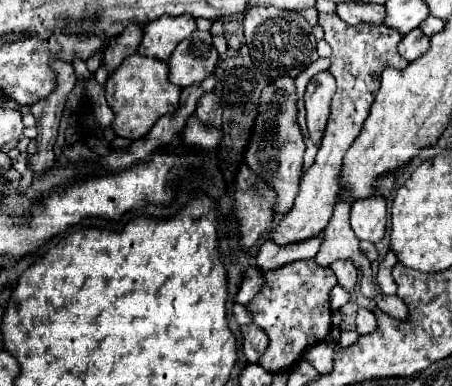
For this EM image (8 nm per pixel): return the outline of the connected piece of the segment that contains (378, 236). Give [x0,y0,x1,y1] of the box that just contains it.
[351,199,387,243]

